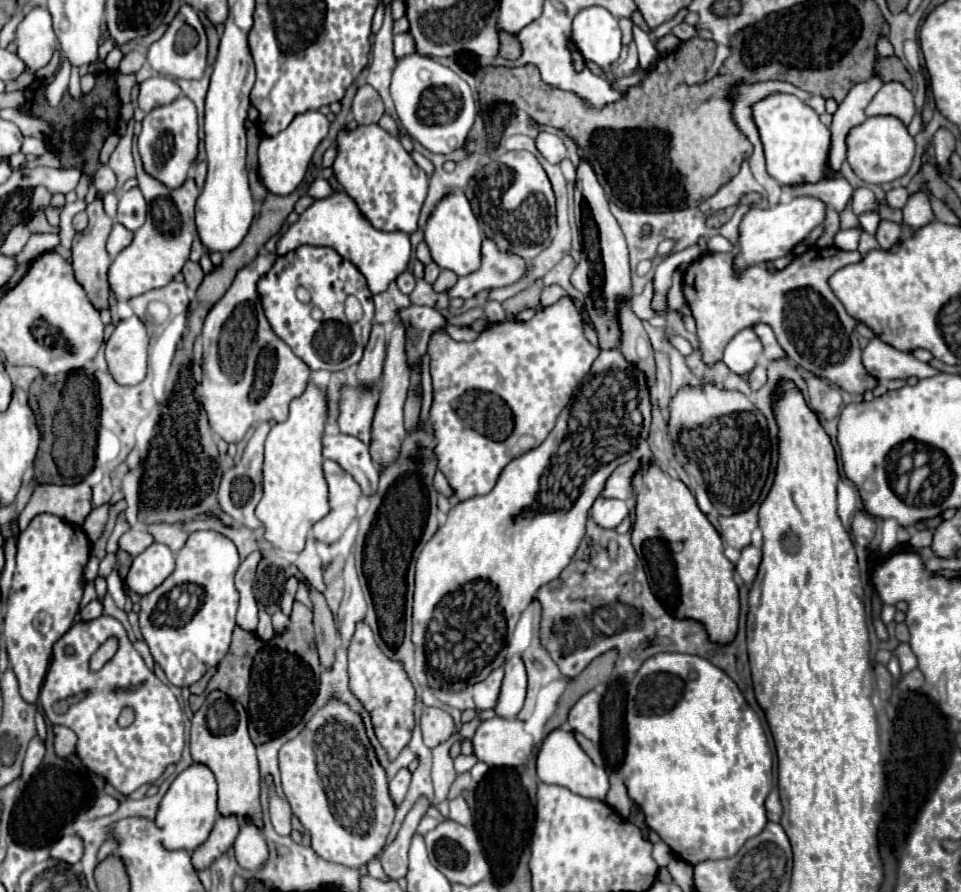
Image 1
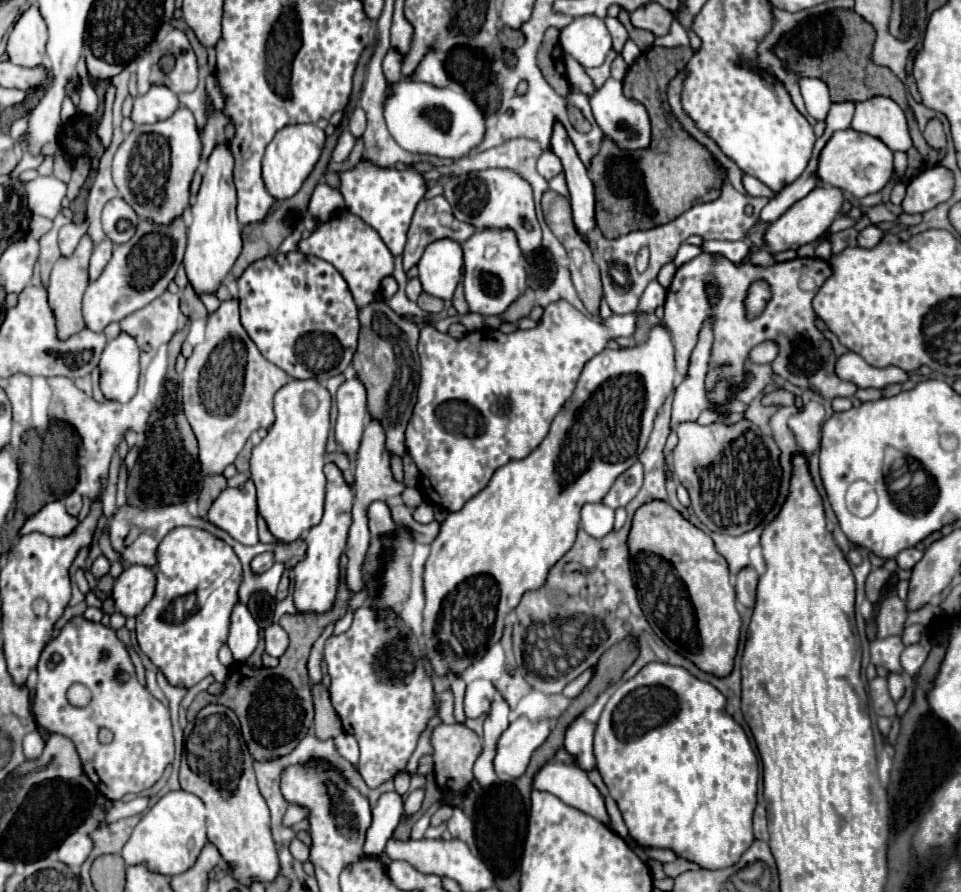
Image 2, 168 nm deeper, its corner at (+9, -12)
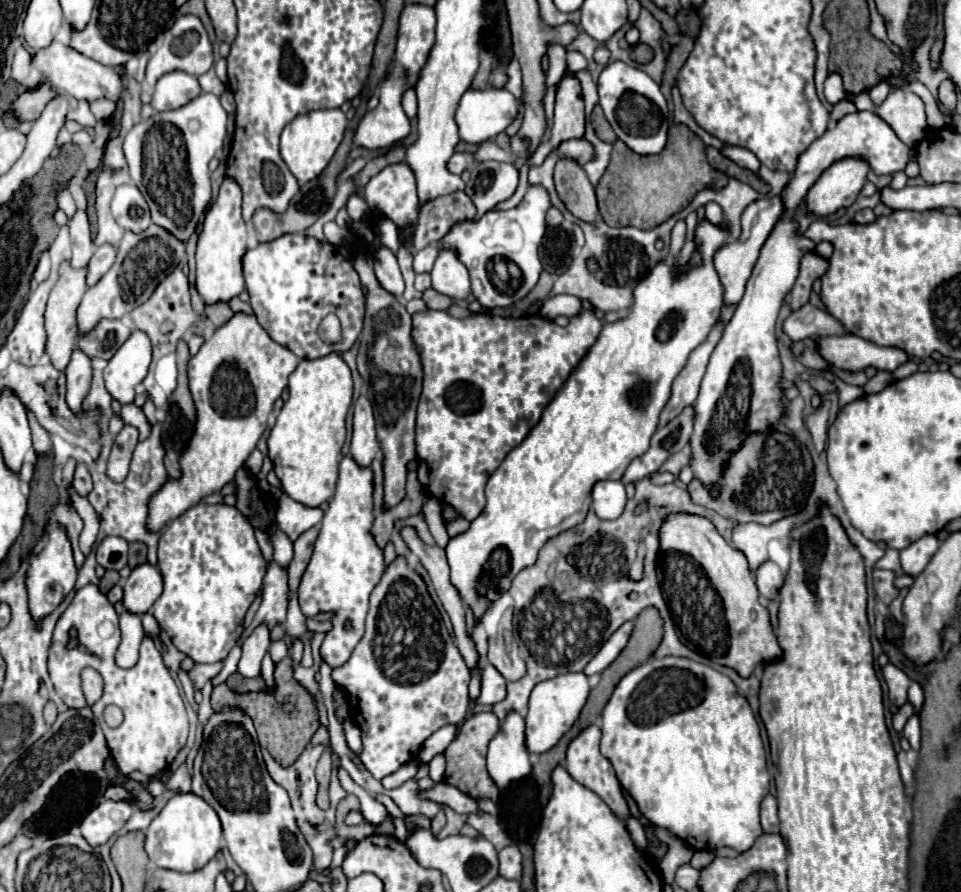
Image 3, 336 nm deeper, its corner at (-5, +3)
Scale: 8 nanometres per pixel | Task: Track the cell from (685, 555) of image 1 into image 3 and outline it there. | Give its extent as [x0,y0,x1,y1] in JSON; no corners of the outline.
[660,514,782,678]

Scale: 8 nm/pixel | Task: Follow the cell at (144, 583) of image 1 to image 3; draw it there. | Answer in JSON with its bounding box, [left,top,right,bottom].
[124,562,162,614]

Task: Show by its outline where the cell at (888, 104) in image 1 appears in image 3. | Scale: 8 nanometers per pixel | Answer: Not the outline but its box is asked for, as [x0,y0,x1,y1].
[854,88,928,148]

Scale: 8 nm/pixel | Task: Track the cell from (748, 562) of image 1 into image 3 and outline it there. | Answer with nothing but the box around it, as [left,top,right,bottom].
[756,560,784,600]

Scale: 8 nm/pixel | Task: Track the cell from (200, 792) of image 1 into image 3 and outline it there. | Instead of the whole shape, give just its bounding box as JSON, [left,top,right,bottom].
[146,792,220,872]

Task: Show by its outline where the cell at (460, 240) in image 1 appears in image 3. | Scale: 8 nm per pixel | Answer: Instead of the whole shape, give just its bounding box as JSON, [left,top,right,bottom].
[432,248,470,298]

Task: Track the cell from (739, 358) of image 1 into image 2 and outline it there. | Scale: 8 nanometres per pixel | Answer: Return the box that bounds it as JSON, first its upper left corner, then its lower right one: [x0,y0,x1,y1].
[750,341,778,363]

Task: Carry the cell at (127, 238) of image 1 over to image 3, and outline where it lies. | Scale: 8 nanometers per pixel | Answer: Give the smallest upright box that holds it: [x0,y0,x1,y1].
[88,244,116,286]

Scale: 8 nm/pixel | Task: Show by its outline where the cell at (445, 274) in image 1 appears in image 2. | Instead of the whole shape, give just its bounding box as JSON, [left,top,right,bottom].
[418,293,444,315]

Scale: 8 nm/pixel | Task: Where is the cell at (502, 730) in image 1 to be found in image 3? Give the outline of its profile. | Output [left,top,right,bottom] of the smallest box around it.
[526,672,590,754]

